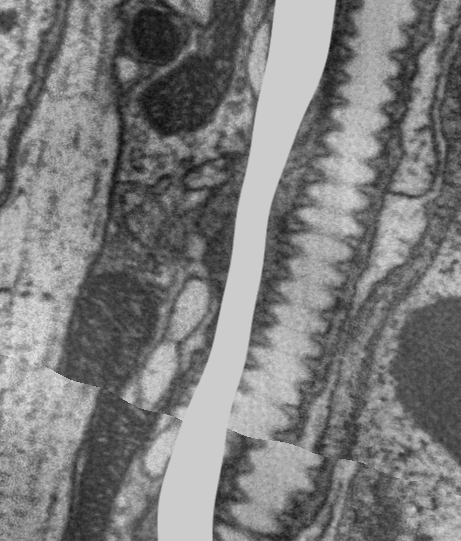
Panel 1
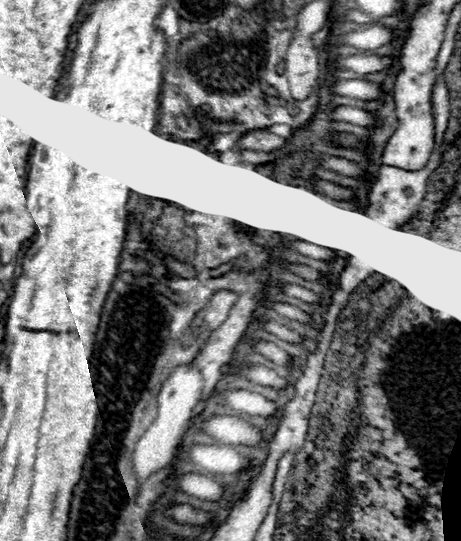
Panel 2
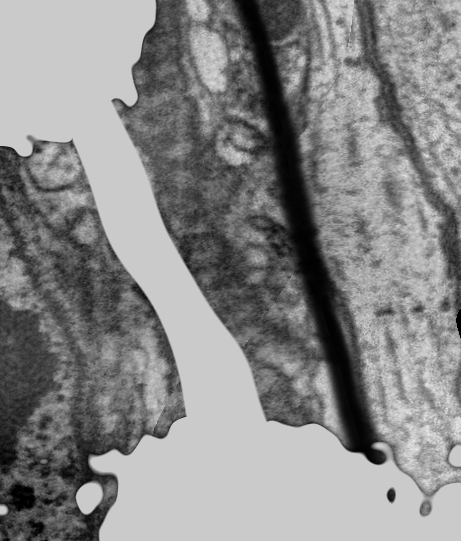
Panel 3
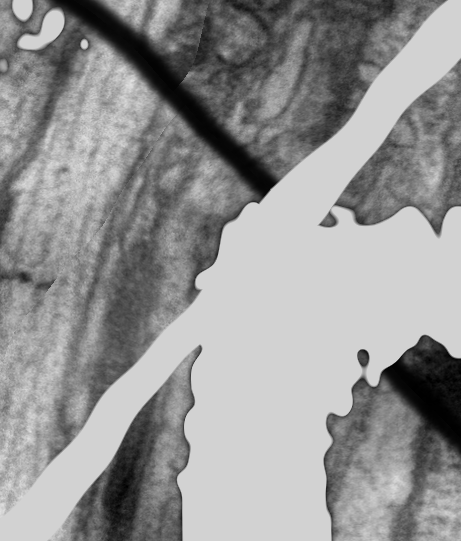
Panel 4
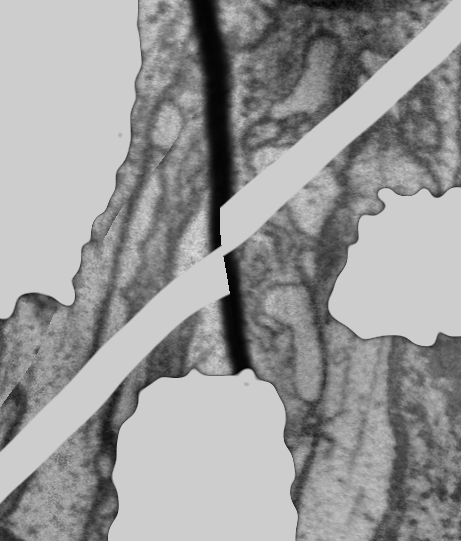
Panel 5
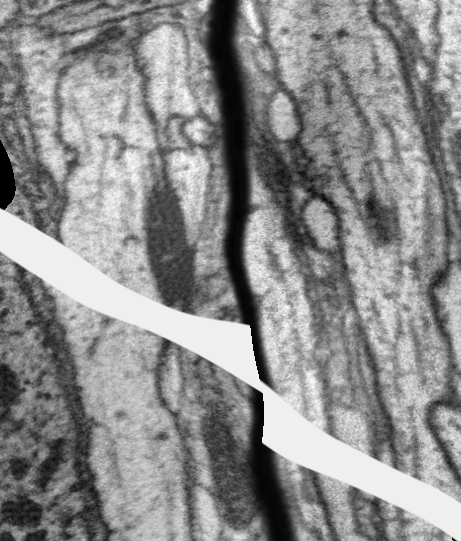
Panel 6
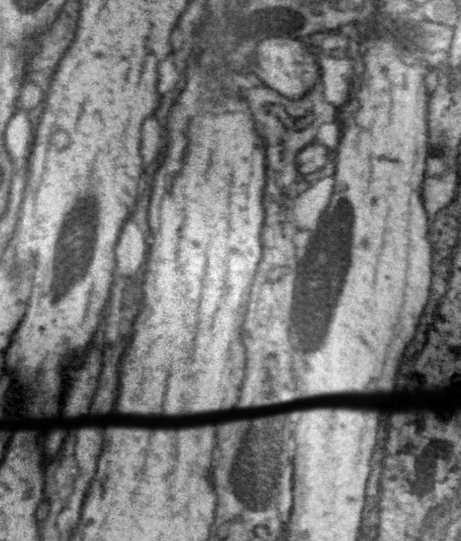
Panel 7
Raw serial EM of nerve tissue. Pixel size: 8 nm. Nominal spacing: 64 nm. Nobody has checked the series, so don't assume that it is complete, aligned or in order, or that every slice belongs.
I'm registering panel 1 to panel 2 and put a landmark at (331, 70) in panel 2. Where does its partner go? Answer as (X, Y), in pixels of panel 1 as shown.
(336, 96)

